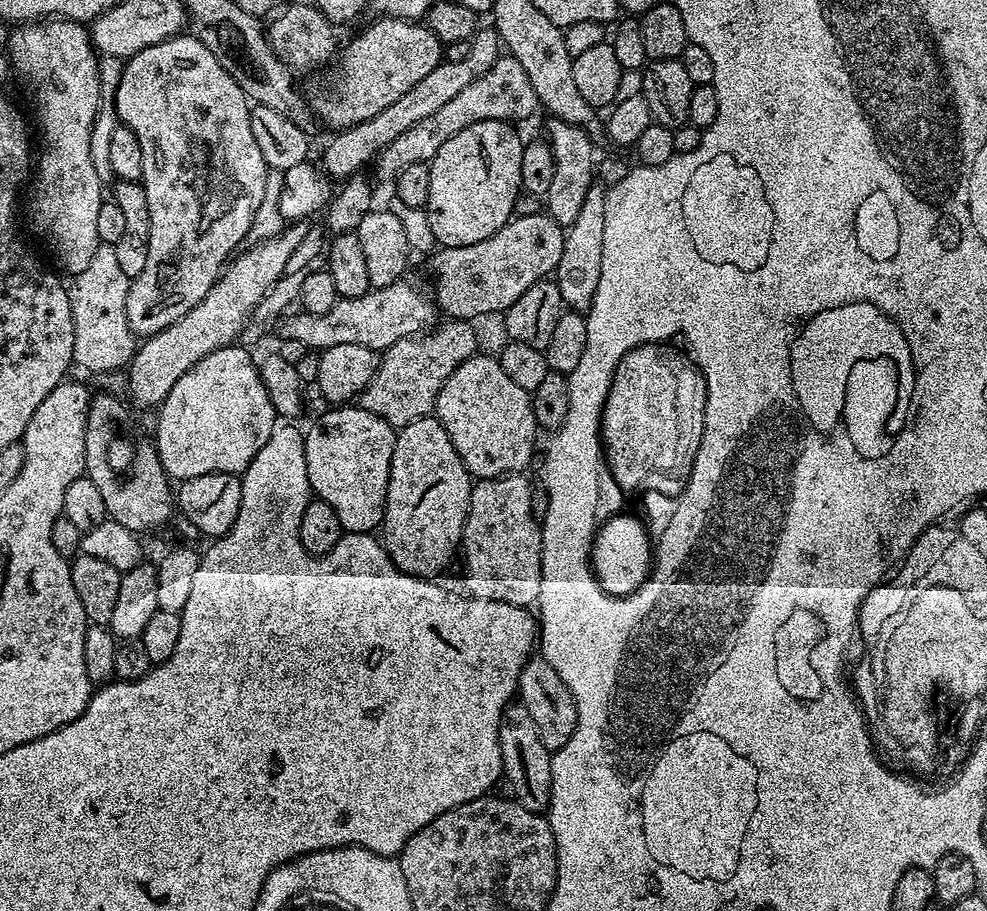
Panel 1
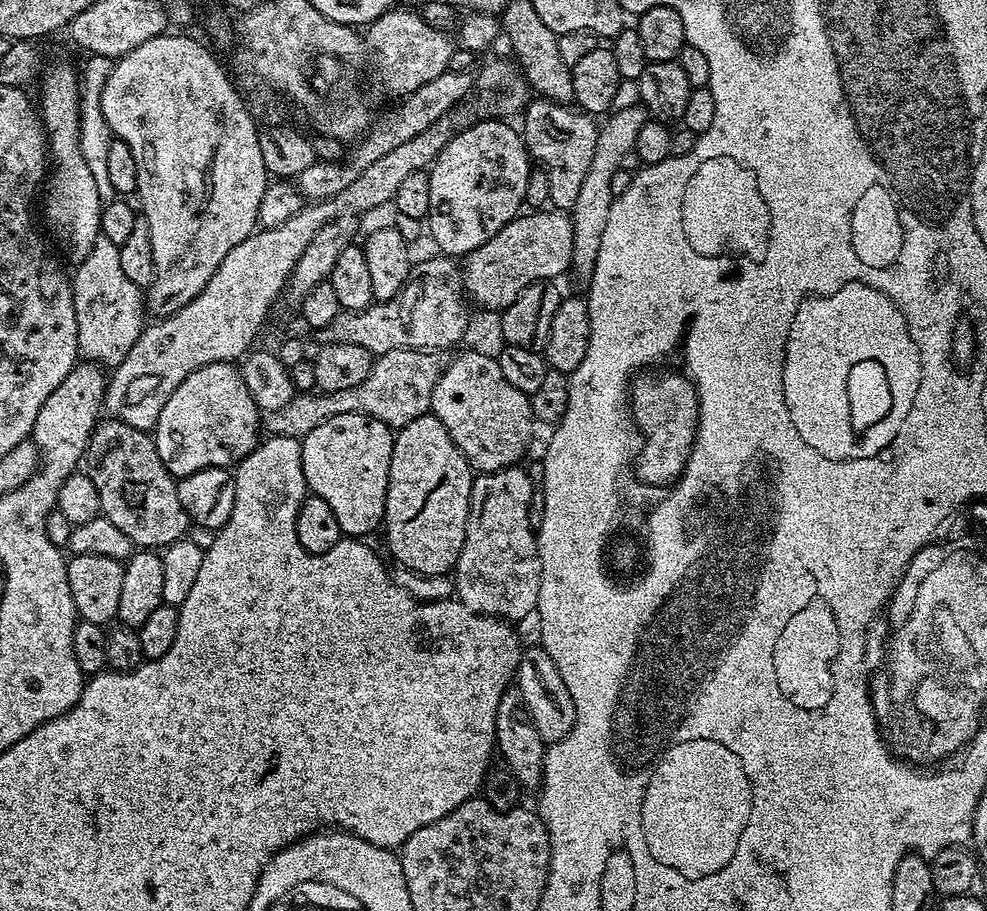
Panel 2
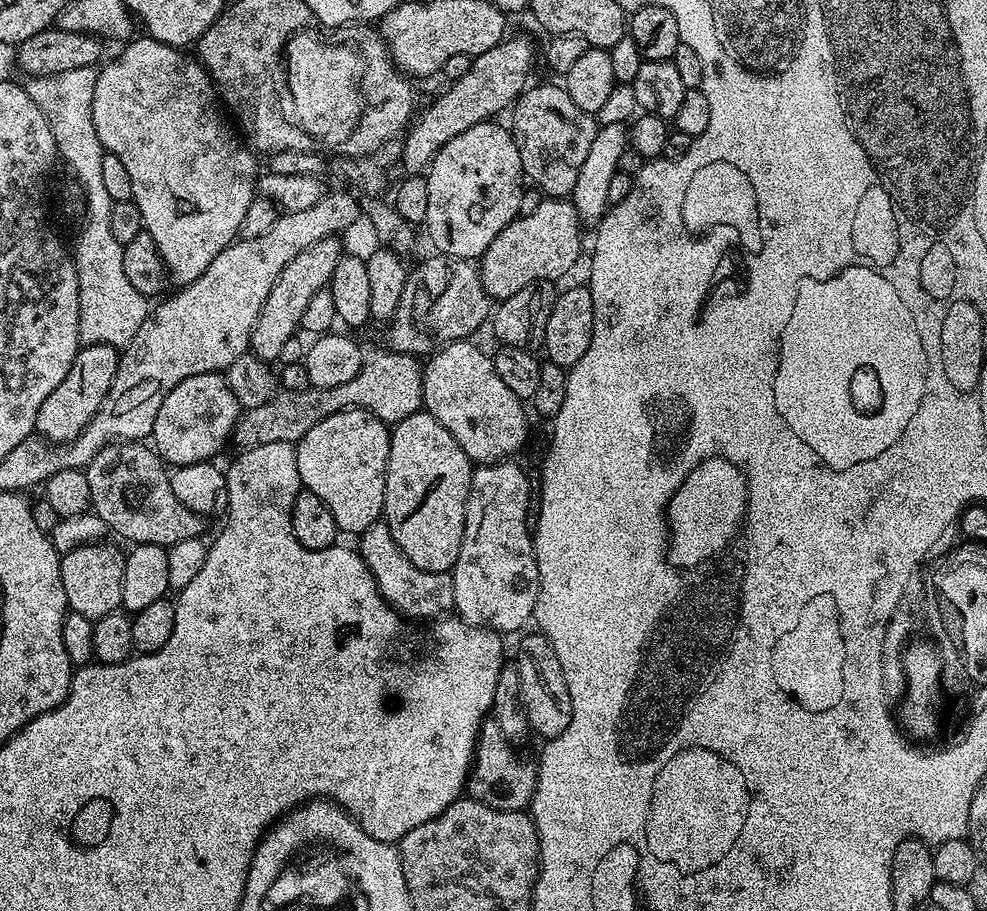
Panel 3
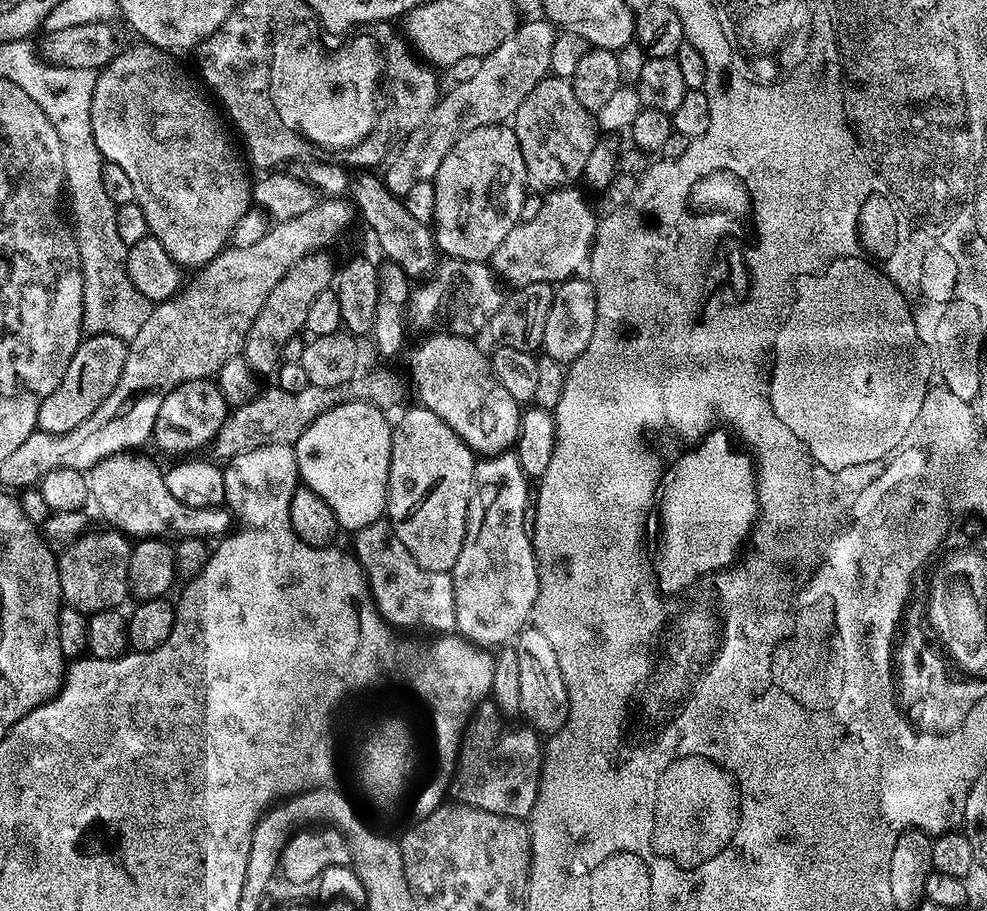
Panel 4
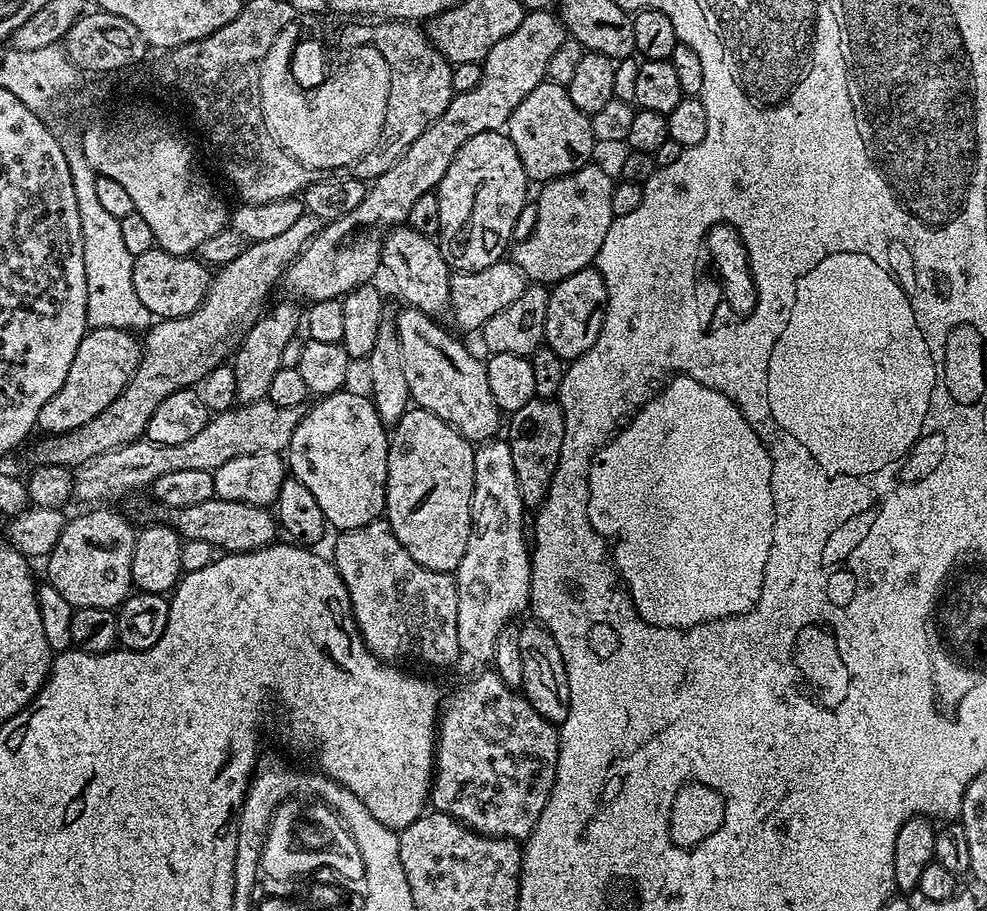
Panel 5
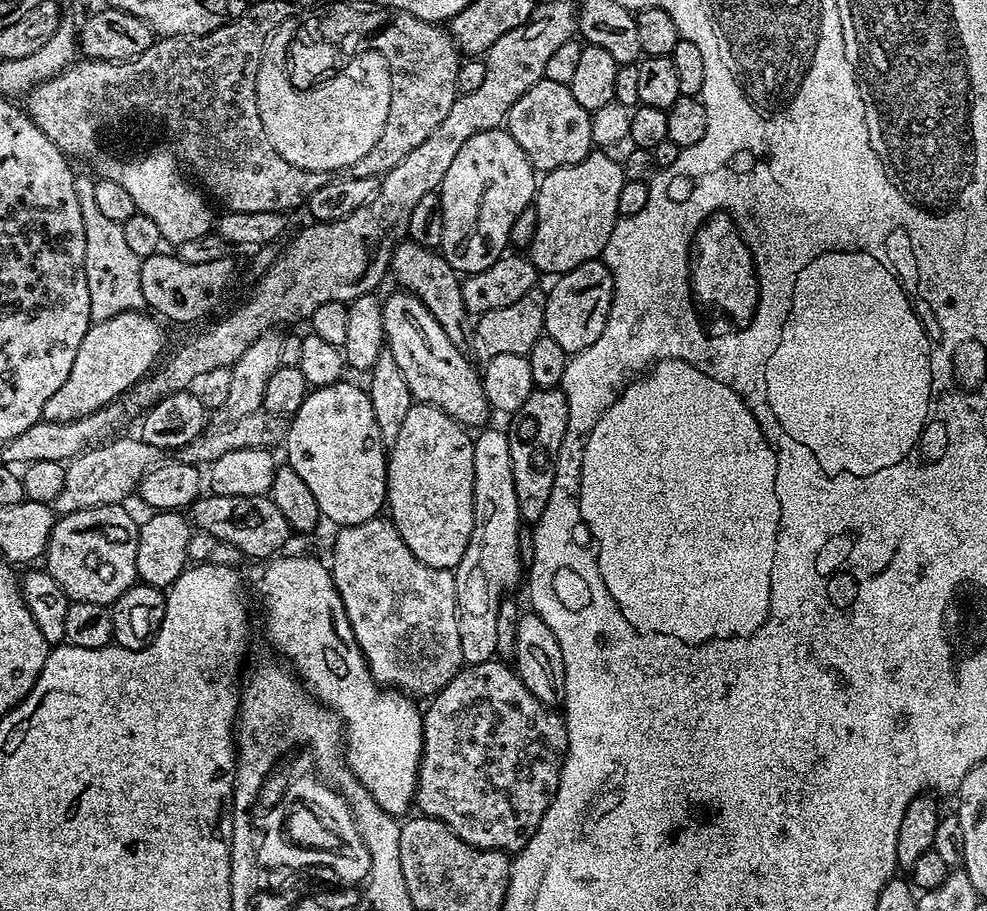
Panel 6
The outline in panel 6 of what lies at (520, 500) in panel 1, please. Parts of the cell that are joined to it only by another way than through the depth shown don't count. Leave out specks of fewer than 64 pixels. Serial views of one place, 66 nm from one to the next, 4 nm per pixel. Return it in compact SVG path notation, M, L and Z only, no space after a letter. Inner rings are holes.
M493 426L485 427L483 430L475 433L472 445L474 446L474 530L470 542L466 546L466 554L462 554L462 562L454 569L456 578L456 593L458 594L458 606L460 607L460 621L458 622L458 638L462 642L462 658L465 665L481 664L487 660L493 659L496 656L496 643L498 642L498 608L500 603L509 595L508 592L516 583L521 583L522 580L522 565L519 558L518 548L518 530L522 523L520 511L518 510L518 498L514 494L514 470L510 462L510 442L508 441L508 433L503 427L492 428Z

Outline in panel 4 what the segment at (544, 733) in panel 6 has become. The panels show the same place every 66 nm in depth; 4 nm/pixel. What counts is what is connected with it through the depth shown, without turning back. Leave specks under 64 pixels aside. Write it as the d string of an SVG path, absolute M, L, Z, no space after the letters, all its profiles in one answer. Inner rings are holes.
M479 716L471 721L454 776L454 792L456 788L459 803L515 820L531 817L536 799L540 797L540 777L544 770L541 733L531 726L523 726L513 734L512 745L504 748L503 742L496 740L504 728L503 722Z

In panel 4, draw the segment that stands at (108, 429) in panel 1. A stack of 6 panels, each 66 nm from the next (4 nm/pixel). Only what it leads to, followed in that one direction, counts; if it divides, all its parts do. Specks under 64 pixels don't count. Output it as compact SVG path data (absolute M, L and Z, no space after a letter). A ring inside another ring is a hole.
M131 451L118 452L115 456L107 456L86 473L91 503L96 503L101 518L108 523L105 525L129 538L197 536L199 540L223 537L233 527L234 517L227 507L205 510L178 502L178 498L166 490L164 472L140 455Z

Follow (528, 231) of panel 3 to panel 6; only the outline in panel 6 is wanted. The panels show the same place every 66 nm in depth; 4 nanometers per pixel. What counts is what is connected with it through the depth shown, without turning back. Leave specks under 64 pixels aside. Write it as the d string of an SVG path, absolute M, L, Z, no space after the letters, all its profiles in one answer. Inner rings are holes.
M593 150L574 166L562 166L539 177L534 197L538 230L534 230L532 244L526 250L526 255L536 267L537 273L549 272L552 278L556 278L574 270L574 266L582 266L582 262L603 257L604 248L610 244L610 234L618 227L618 194L622 194L624 181L623 163L604 150Z

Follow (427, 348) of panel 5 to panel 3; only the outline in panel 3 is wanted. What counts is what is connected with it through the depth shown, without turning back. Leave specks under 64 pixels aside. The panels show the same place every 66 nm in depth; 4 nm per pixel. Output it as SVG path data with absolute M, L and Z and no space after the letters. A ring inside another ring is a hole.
M471 339L456 340L427 357L424 369L424 407L462 446L468 459L477 465L507 461L524 444L528 436L525 405L498 378L496 361L487 356Z

